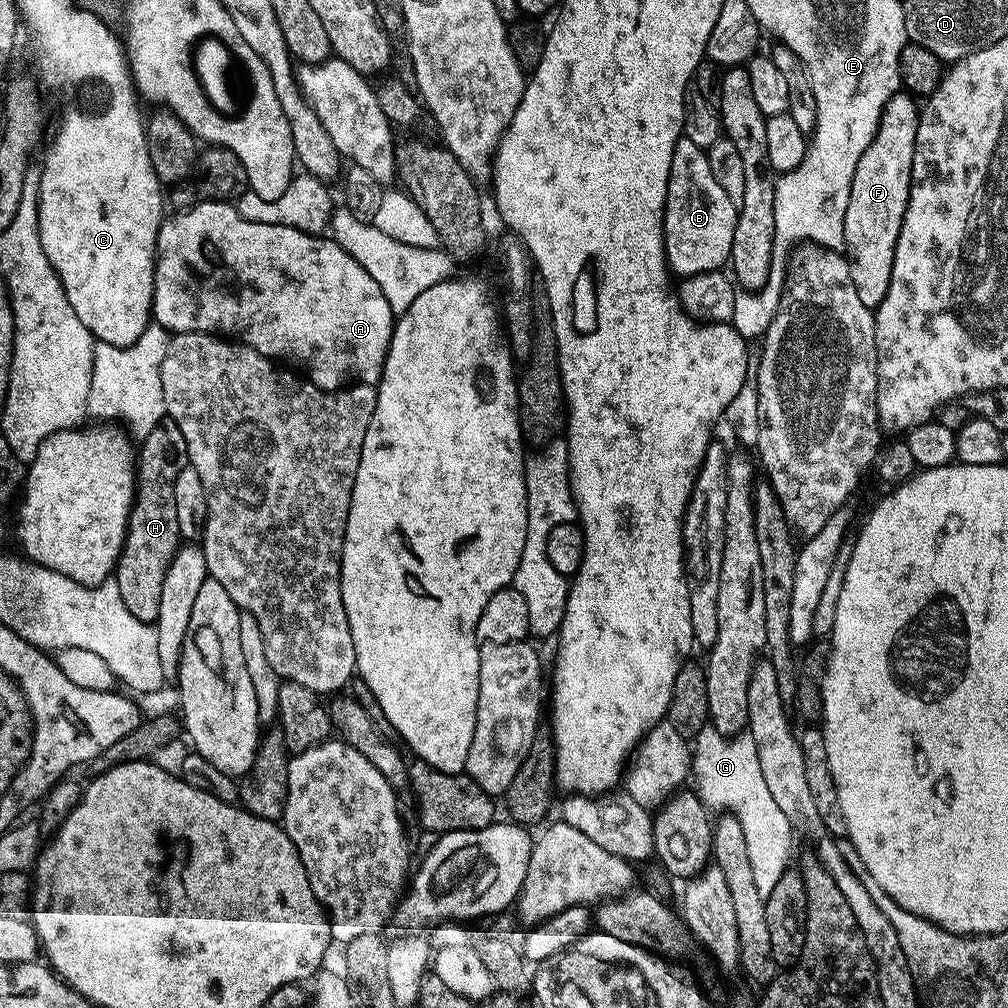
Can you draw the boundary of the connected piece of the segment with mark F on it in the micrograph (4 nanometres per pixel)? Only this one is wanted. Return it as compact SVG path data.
M901 90L886 102L882 118L870 146L858 158L850 186L850 202L846 202L844 247L850 274L858 290L862 306L876 309L890 290L890 274L894 266L894 250L912 185L914 146L918 134L921 109L907 91Z

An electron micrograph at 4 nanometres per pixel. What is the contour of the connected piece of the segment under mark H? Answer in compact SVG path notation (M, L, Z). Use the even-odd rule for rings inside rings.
M160 420L150 434L138 444L136 469L136 496L132 500L132 512L128 515L128 532L124 535L124 549L116 563L114 579L126 602L126 610L143 624L152 624L158 618L157 604L136 604L136 600L156 600L152 596L152 580L160 580L160 572L168 569L164 560L172 560L182 537L178 530L178 510L174 506L174 482L182 470L189 467L188 443L182 438L182 430L173 420ZM140 560L148 560L148 568L136 568Z

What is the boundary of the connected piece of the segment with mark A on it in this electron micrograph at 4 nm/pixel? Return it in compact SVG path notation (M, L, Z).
M205 200L193 208L180 210L172 215L169 215L160 225L156 239L152 320L159 327L166 329L169 334L179 331L210 332L224 338L235 338L239 343L258 350L258 354L299 370L315 388L321 388L324 392L339 392L340 389L353 384L379 385L394 327L390 302L386 302L386 294L382 294L382 286L378 286L378 282L374 282L374 278L366 274L364 267L337 240L324 234L304 233L302 230L292 229L286 225L262 225L260 222L248 222L231 203L218 200Z

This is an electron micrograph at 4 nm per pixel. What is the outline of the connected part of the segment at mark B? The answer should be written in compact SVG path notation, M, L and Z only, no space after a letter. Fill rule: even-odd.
M681 135L674 146L664 203L664 253L669 269L680 278L721 271L732 255L737 211L737 204L730 202L726 190L714 179L707 151Z

